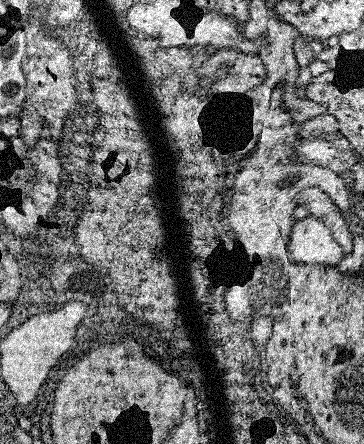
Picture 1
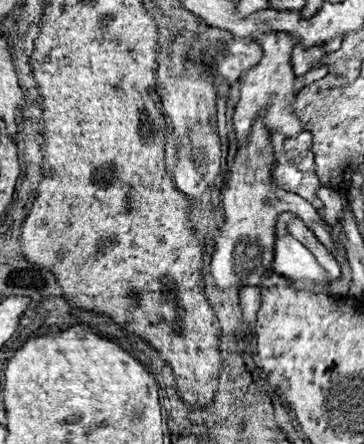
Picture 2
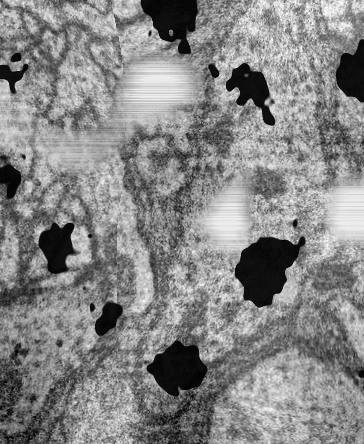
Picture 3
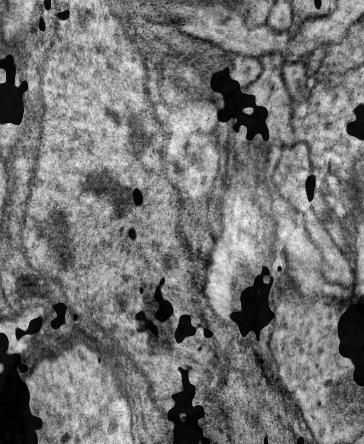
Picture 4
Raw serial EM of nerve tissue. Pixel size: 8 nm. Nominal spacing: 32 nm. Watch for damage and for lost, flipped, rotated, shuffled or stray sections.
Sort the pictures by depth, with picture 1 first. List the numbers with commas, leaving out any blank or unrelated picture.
1, 2, 3, 4

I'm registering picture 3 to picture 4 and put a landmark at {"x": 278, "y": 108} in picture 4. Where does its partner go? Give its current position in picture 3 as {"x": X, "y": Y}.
{"x": 68, "y": 84}

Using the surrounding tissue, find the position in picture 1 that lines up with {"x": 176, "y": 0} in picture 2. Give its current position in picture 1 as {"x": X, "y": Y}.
{"x": 156, "y": 41}

